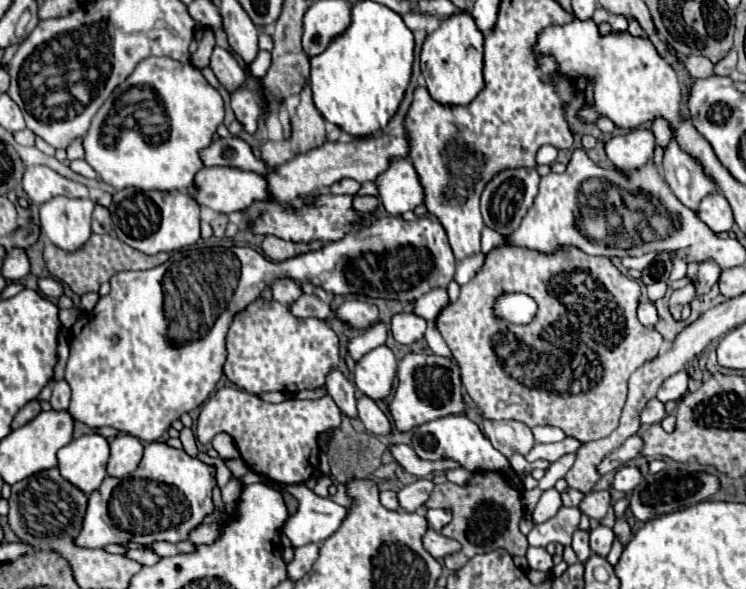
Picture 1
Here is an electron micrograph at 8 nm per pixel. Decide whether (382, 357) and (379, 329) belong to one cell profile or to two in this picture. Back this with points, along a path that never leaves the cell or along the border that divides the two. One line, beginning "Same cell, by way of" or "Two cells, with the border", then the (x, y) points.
Two cells, with the border (356, 362), (361, 361), (361, 358), (366, 356), (366, 353), (369, 353), (372, 349), (377, 349), (380, 345), (388, 343)

